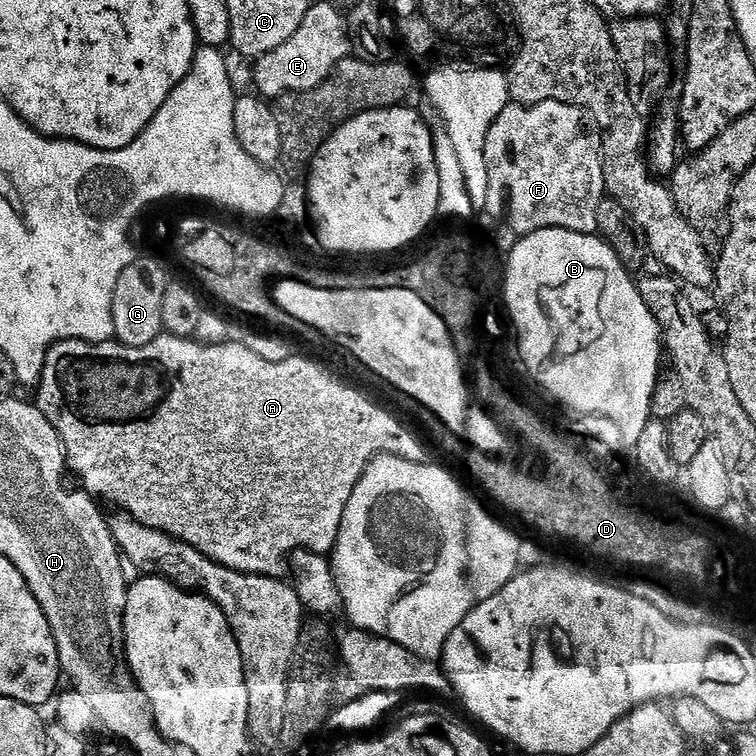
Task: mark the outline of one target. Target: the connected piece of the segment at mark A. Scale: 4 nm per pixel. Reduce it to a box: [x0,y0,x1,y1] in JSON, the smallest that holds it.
[34,338,432,577]

